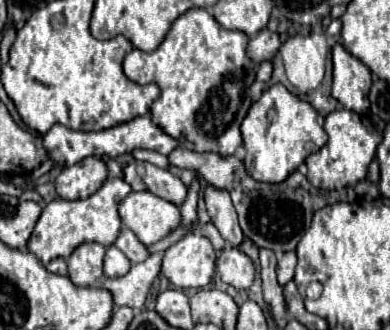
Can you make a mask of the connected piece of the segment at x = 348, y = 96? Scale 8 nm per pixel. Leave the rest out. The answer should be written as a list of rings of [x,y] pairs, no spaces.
[[[336,44],[332,48],[332,60],[334,60],[332,96],[348,110],[354,110],[358,114],[368,112],[368,92],[372,86],[368,66],[364,66],[350,52],[346,52],[342,44]]]

